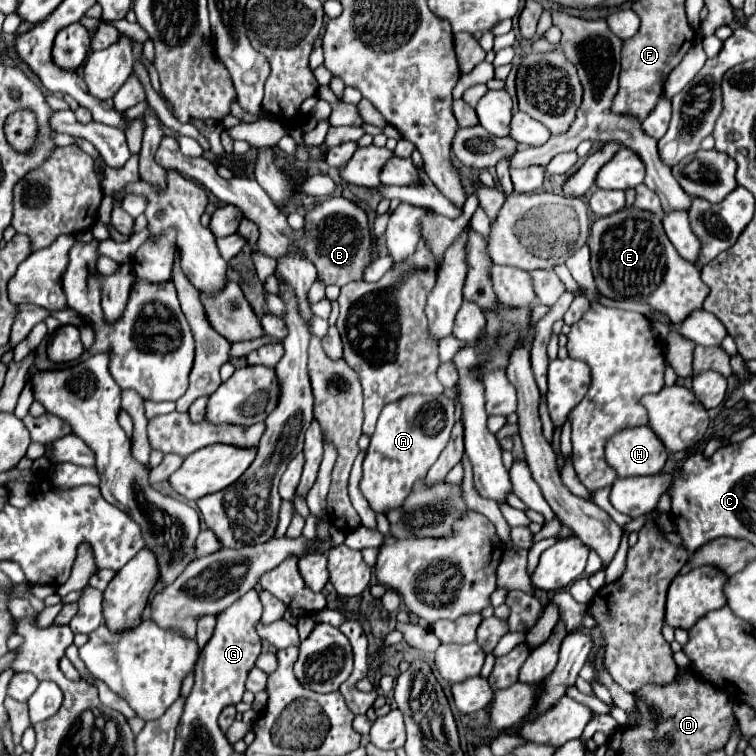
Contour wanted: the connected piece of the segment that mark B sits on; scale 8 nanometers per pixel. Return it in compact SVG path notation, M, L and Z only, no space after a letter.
M164 136L160 142L160 148L156 152L156 162L166 170L176 170L184 174L186 178L198 180L206 190L210 190L218 200L224 204L232 204L244 212L246 218L258 224L260 238L256 242L256 248L260 254L282 258L290 254L292 250L300 250L306 260L310 260L318 270L318 280L336 286L346 286L350 282L362 280L364 268L372 262L372 234L368 226L368 214L364 208L360 208L354 200L348 200L344 196L328 196L320 204L314 206L306 214L304 230L292 230L285 216L274 202L268 198L268 194L256 184L254 178L236 176L232 180L224 180L216 174L216 166L206 158L190 158L180 152L178 140Z

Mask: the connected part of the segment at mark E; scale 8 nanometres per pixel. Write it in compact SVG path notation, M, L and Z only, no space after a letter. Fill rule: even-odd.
M630 206L606 218L598 218L592 224L588 246L592 254L592 274L600 294L616 300L650 304L668 314L674 324L696 308L702 308L702 302L710 292L702 282L696 264L684 260L668 240L662 218L648 210Z

